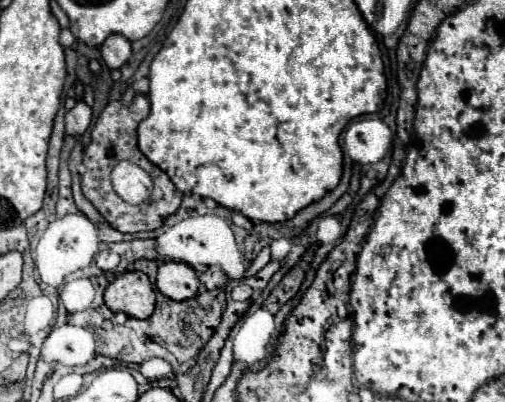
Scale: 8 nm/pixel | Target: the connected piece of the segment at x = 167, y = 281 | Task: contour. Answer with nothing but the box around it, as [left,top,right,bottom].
[157,261,199,301]

